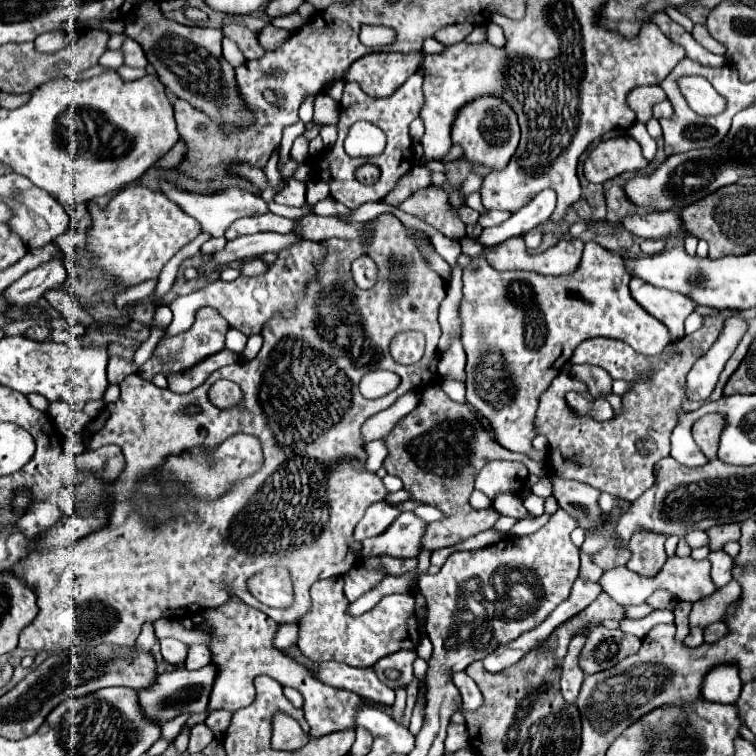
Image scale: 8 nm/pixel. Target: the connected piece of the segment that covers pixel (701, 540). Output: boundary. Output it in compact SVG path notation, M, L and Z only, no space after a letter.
M691 531L685 539L687 539L689 547L703 547L703 545L709 543L709 537L707 537L705 531Z

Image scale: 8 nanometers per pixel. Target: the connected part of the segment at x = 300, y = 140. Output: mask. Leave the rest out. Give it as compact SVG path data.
M303 135L295 139L293 149L291 149L291 159L295 159L297 163L307 163L309 161L309 139L305 139Z

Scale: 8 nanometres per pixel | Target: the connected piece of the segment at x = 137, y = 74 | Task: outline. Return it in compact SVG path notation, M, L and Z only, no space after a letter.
M121 65L121 67L117 69L117 73L119 73L119 77L121 77L123 81L133 81L133 79L141 79L141 77L145 75L145 69L133 69L133 67Z

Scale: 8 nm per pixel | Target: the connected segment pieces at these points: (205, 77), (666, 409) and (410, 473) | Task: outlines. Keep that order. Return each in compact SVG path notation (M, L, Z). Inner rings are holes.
M141 1L135 7L135 13L137 19L133 23L125 23L125 35L135 39L143 47L161 83L171 93L191 103L195 109L203 111L211 121L219 123L225 133L233 133L235 129L247 129L255 123L255 115L239 95L235 67L229 65L221 53L221 29L185 27L169 21L159 11L157 1Z
M719 309L717 317L705 315L701 329L679 341L673 341L659 357L639 355L627 343L617 339L595 337L583 341L573 351L571 363L603 367L613 379L631 381L633 389L623 397L621 417L597 423L589 417L575 415L563 401L563 395L567 391L579 391L589 397L585 385L577 379L571 379L569 375L557 375L547 391L539 397L539 409L535 415L537 433L547 437L551 449L547 461L549 469L553 473L559 473L559 477L589 483L595 489L607 491L613 497L621 497L625 501L635 501L639 495L643 495L643 491L647 491L655 481L653 465L669 455L669 435L677 425L677 411L699 409L699 403L685 397L685 375L693 367L693 363L703 357L717 341L723 319L733 313L735 311L731 309ZM643 373L651 373L651 377L645 381L641 379Z
M429 385L421 391L419 407L415 407L385 441L389 447L389 457L383 463L387 473L399 477L405 489L413 493L413 499L439 507L445 513L443 521L429 523L423 549L449 547L495 525L499 513L473 509L469 505L469 495L483 465L493 459L503 459L503 447L495 441L493 433L483 427L467 403L455 403L439 385Z

